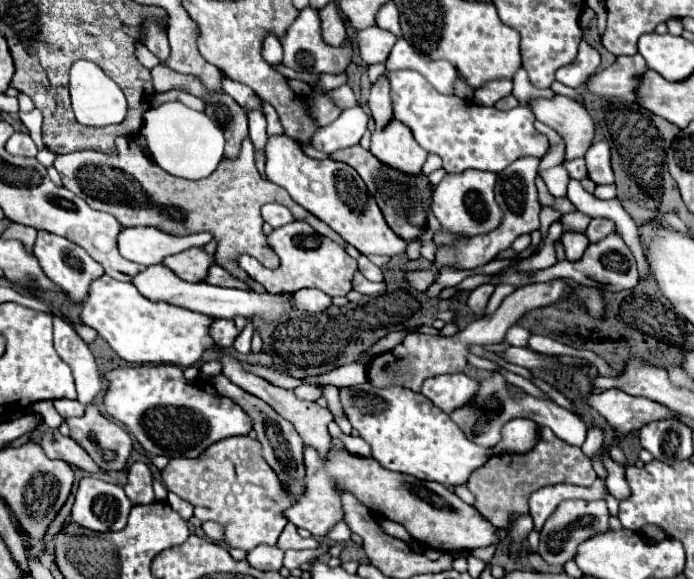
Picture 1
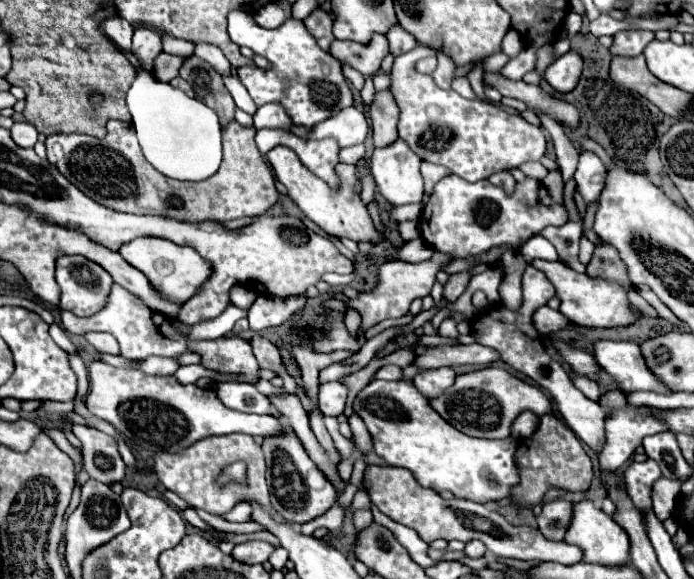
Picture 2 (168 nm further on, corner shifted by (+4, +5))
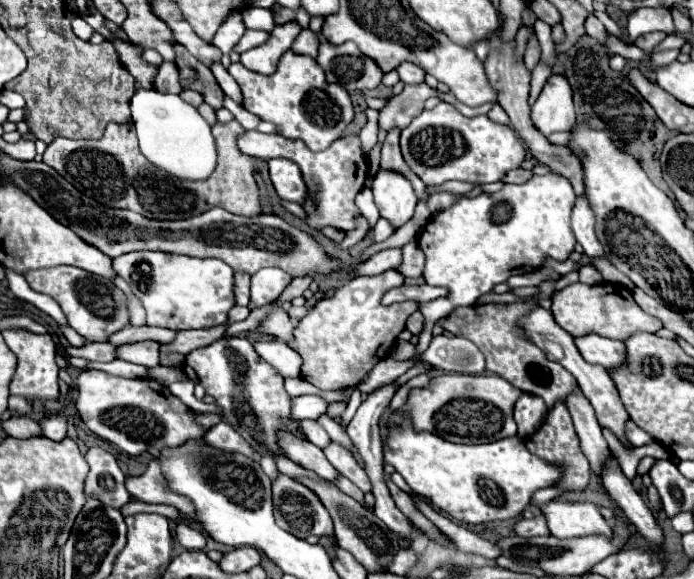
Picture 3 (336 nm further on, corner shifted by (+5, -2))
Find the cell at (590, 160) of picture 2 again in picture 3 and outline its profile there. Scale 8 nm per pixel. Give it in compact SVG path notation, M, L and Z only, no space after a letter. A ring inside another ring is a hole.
M585 196L577 198L575 208L573 208L573 218L571 218L571 230L575 234L575 240L581 244L583 252L593 260L593 258L605 258L601 242L597 242L595 236L595 218L593 210L587 202Z

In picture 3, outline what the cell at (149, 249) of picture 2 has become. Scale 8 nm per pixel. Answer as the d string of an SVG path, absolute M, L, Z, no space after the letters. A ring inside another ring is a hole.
M129 252L113 258L113 270L131 286L147 312L147 326L169 330L191 330L227 324L227 314L235 306L233 270L221 260L201 260L165 252Z

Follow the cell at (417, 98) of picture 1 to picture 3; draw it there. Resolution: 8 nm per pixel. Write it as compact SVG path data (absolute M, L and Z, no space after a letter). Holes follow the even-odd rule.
M439 102L433 110L423 110L401 132L401 152L411 168L427 186L441 186L449 180L471 184L497 182L507 170L525 160L525 146L509 126L491 122L487 116L467 118L451 104Z

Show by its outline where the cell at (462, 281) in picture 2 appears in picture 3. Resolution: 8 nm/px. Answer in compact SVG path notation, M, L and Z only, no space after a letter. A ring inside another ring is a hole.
M549 172L545 176L531 176L525 184L505 184L495 194L461 198L451 208L435 214L419 238L419 248L425 252L423 278L429 286L449 288L449 296L419 304L425 326L413 358L421 358L431 342L435 320L449 314L449 310L473 306L493 286L513 274L527 274L541 268L547 258L565 262L575 250L575 238L569 226L573 206L575 194L571 184L559 174Z

